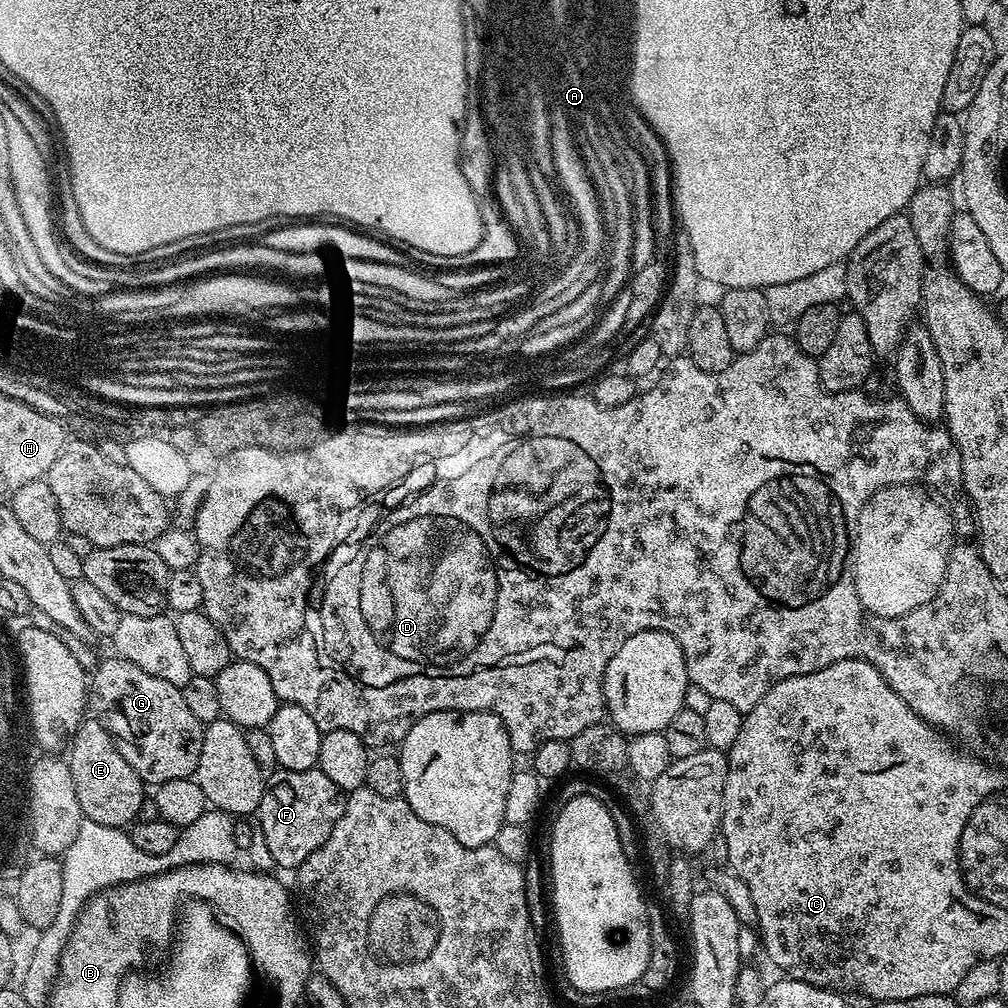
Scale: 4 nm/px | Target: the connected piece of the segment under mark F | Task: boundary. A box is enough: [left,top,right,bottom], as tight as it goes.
[258,766,345,869]

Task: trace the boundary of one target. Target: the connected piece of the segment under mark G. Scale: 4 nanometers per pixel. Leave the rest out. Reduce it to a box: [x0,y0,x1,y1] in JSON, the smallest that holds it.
[90,654,204,786]

